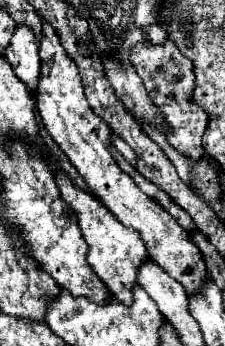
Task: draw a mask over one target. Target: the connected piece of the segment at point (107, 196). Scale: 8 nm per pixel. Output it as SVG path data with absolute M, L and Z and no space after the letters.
M42 23L42 37L40 37L40 83L38 83L38 111L44 119L44 127L50 133L50 137L58 143L62 153L70 159L70 163L78 169L78 173L84 177L88 187L94 191L94 195L108 207L124 227L132 227L140 233L142 241L148 247L150 259L162 267L172 279L182 283L188 295L200 287L200 279L208 275L208 269L204 265L200 249L192 243L190 235L176 223L176 219L164 211L154 199L144 195L140 187L132 181L130 175L122 173L116 165L114 157L110 155L110 127L100 119L90 107L84 97L82 81L78 75L76 63L68 57L64 47L60 45L60 39L48 23Z

